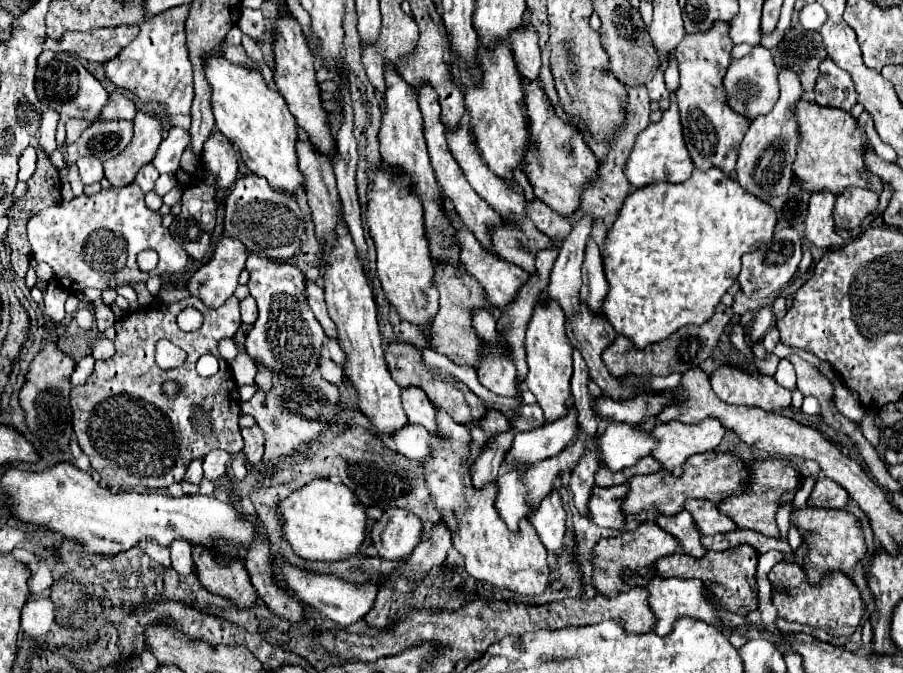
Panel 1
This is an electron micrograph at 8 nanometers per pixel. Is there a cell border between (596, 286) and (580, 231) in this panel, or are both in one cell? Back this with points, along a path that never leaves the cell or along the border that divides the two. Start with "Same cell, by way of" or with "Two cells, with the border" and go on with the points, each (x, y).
Two cells, with the border (581, 301), (579, 297), (582, 283), (581, 269), (584, 263), (586, 244), (589, 240), (589, 237), (591, 237)

